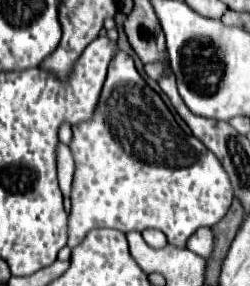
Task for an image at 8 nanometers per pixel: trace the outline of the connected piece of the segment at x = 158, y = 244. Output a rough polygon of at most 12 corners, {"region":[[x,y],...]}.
{"region":[[144,230],[146,244],[156,250],[168,244],[164,232]]}

